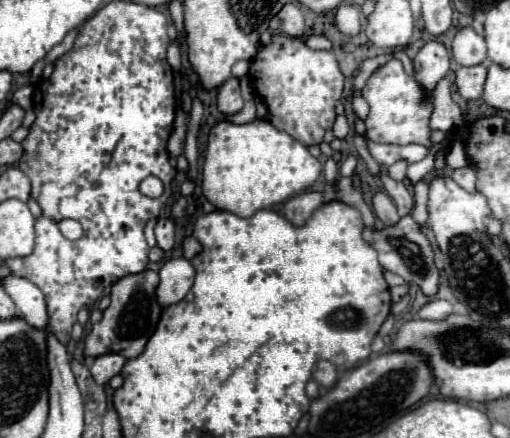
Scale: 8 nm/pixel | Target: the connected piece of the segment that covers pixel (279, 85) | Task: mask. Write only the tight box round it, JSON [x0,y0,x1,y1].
[248,36,344,146]

